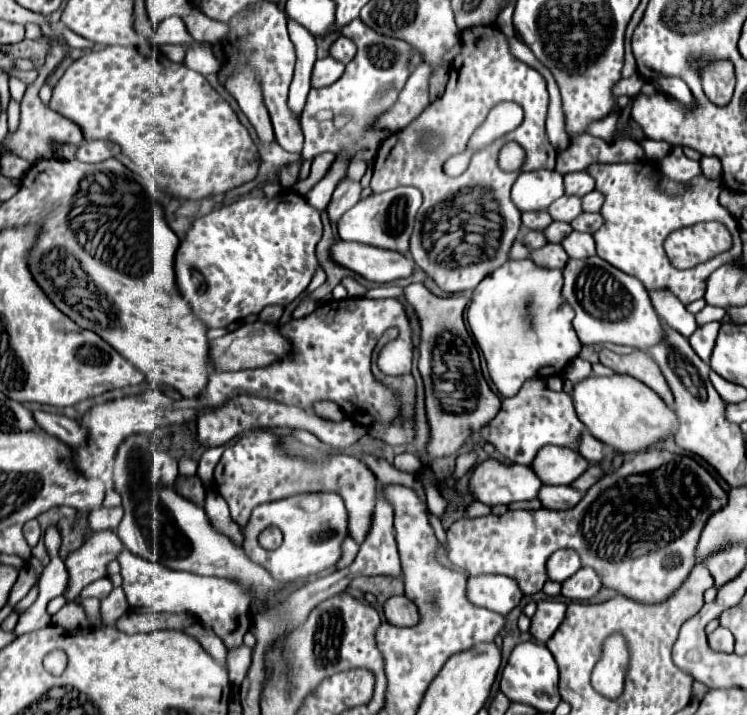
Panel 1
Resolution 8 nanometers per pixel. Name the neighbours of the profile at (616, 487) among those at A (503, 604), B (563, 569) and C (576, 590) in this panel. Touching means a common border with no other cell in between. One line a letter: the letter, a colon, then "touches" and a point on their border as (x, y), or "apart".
A: touches (502, 575)
B: touches (558, 550)
C: touches (596, 573)

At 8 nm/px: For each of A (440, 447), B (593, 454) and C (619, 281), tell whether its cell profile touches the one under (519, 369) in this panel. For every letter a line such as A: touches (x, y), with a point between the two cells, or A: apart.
A: touches (465, 310)
B: apart
C: touches (571, 308)

